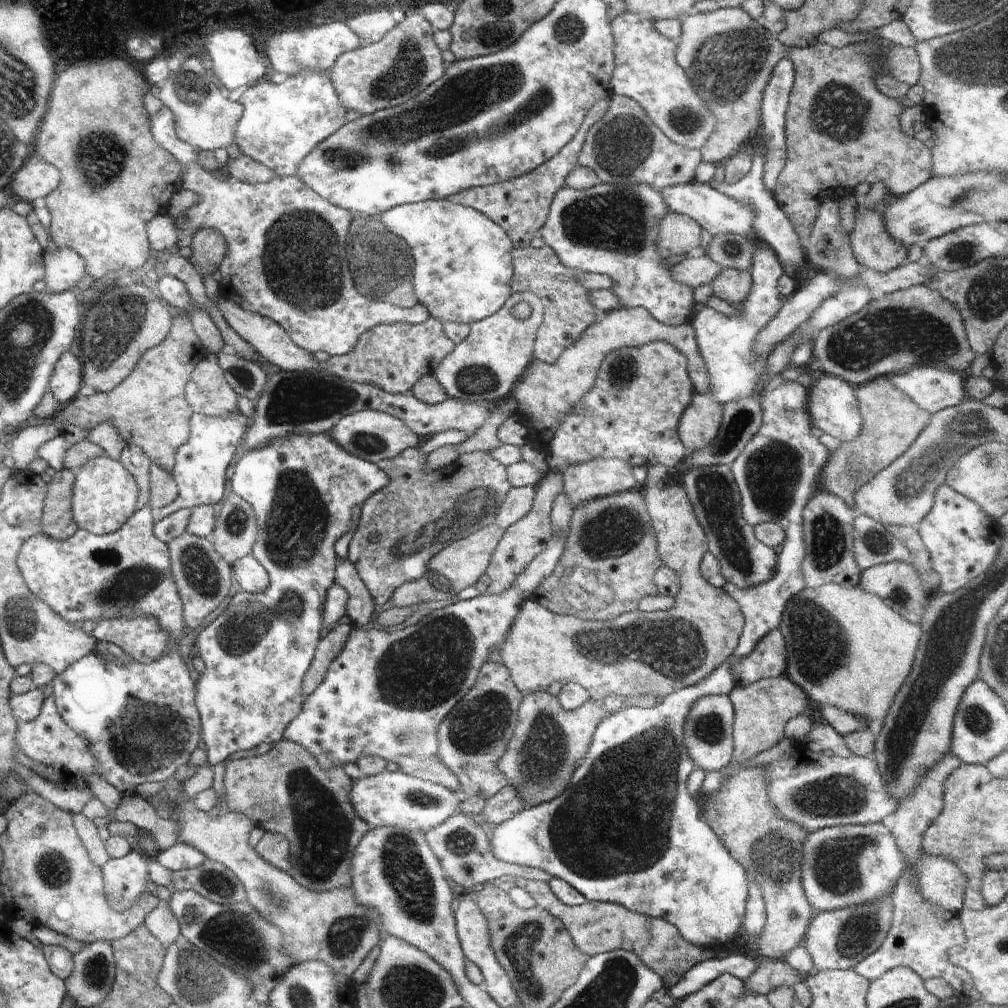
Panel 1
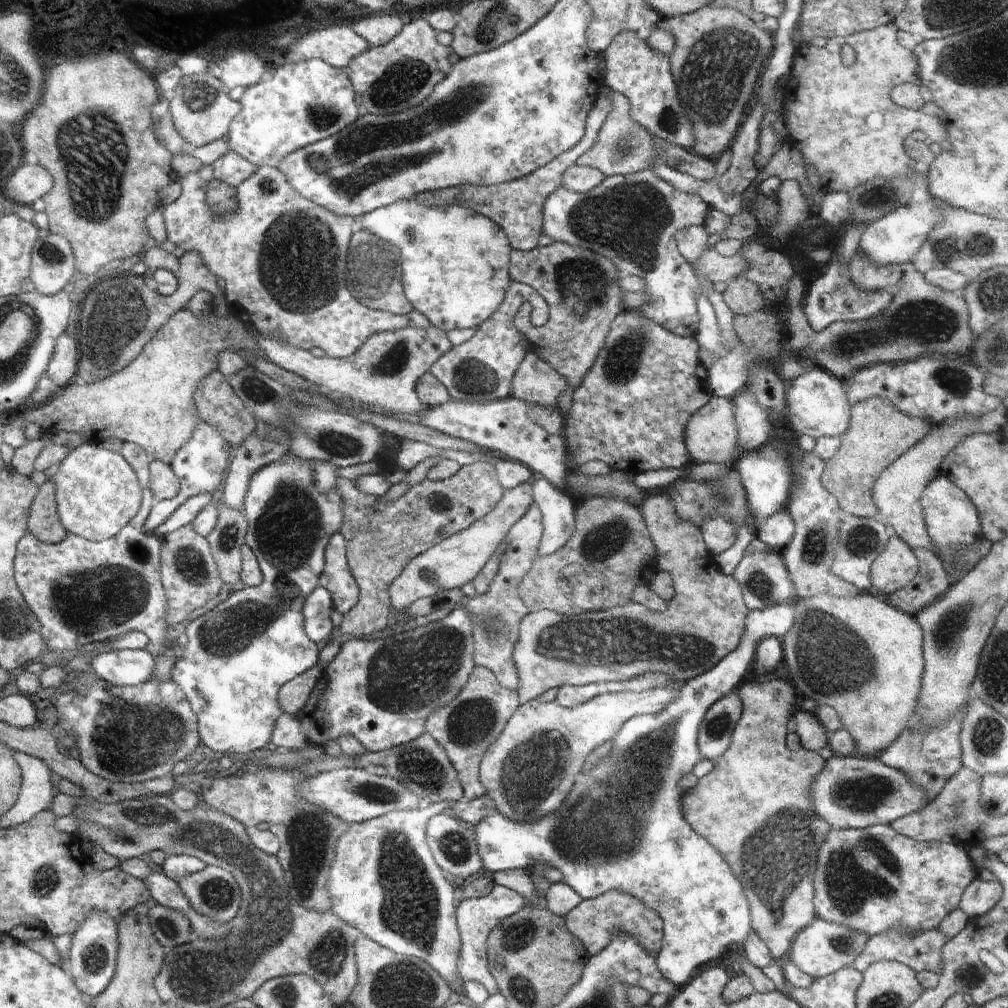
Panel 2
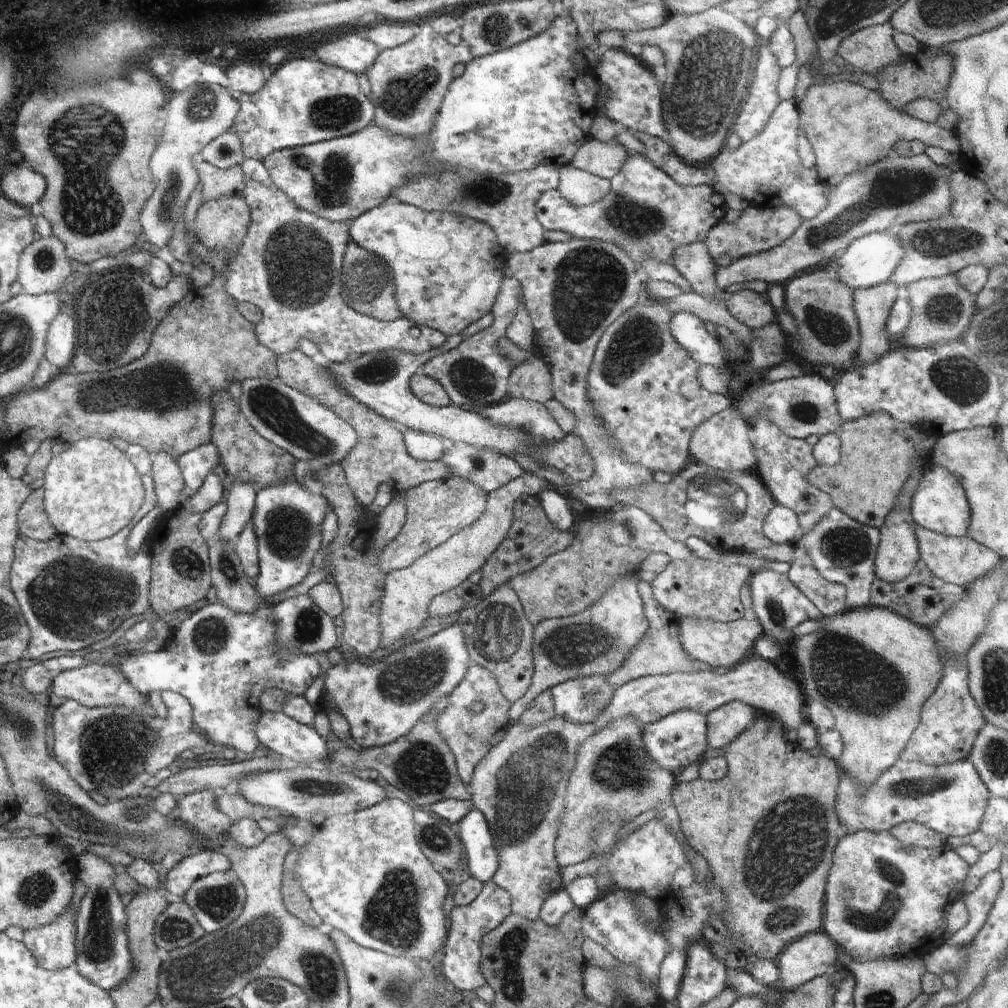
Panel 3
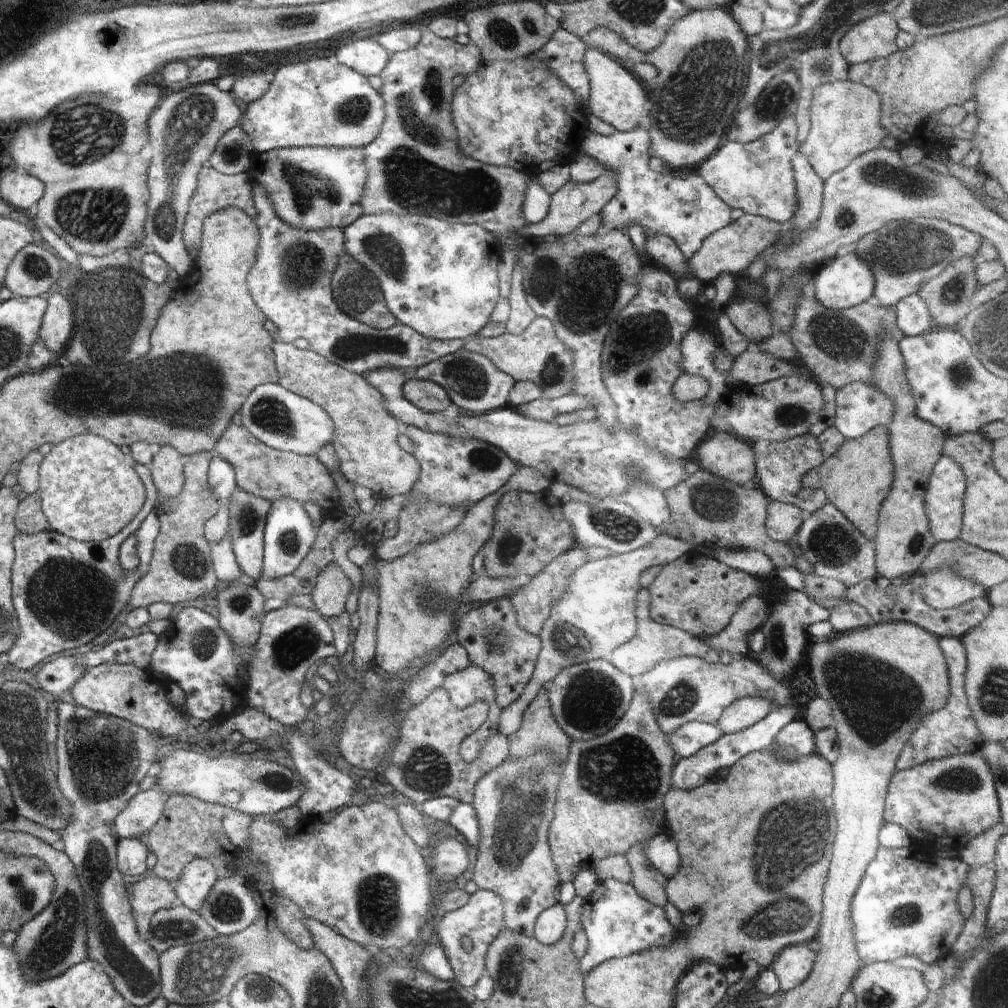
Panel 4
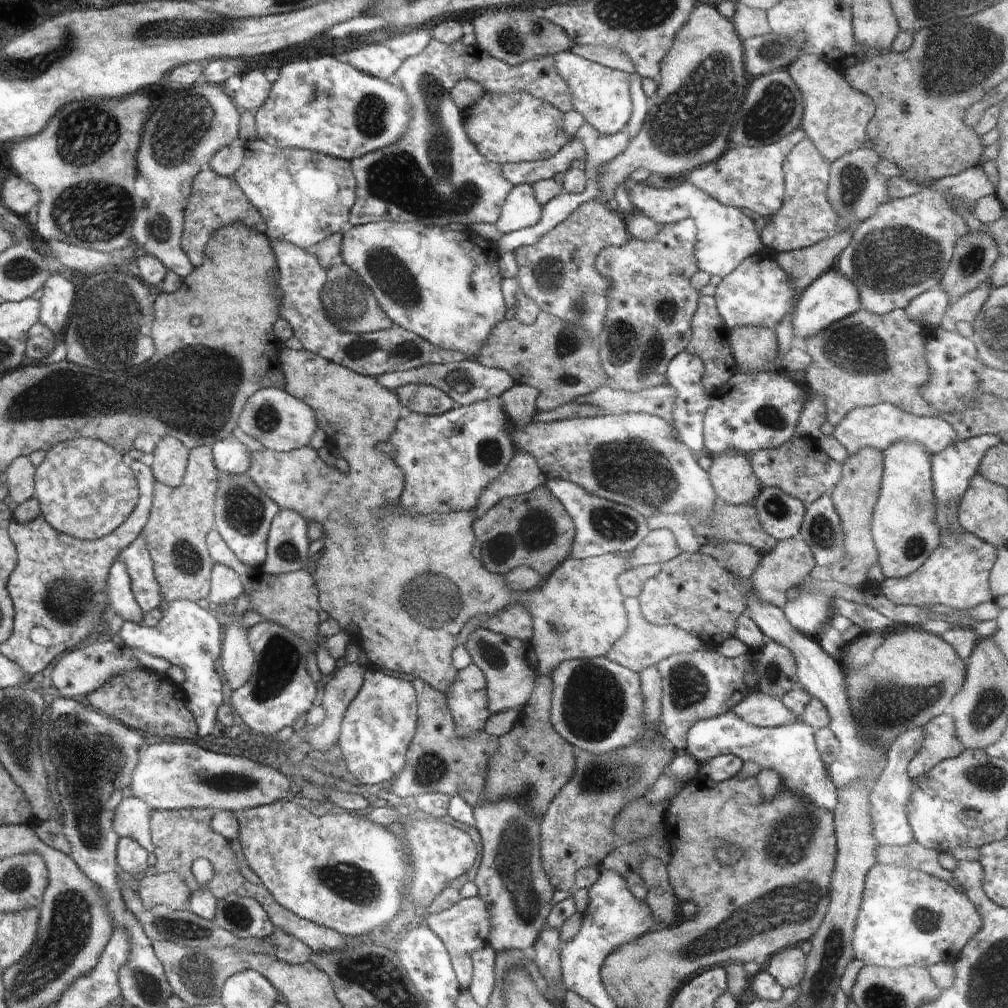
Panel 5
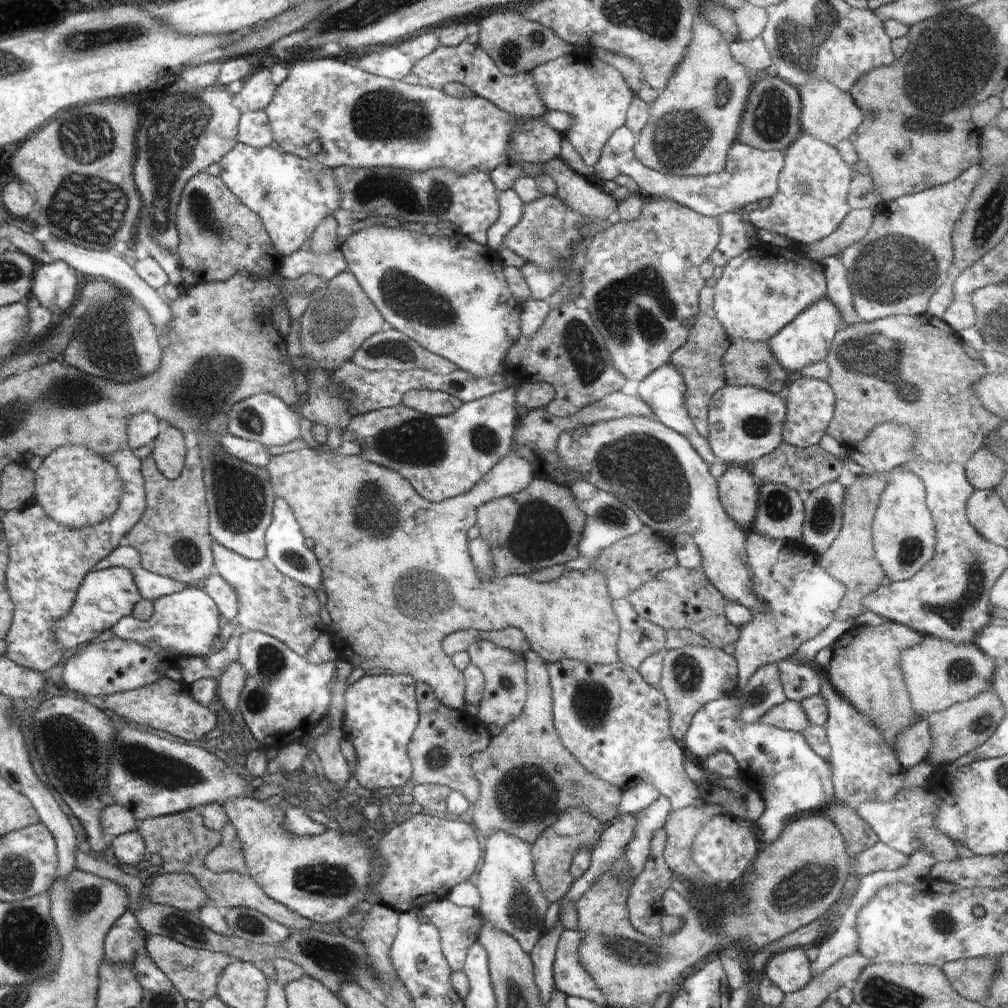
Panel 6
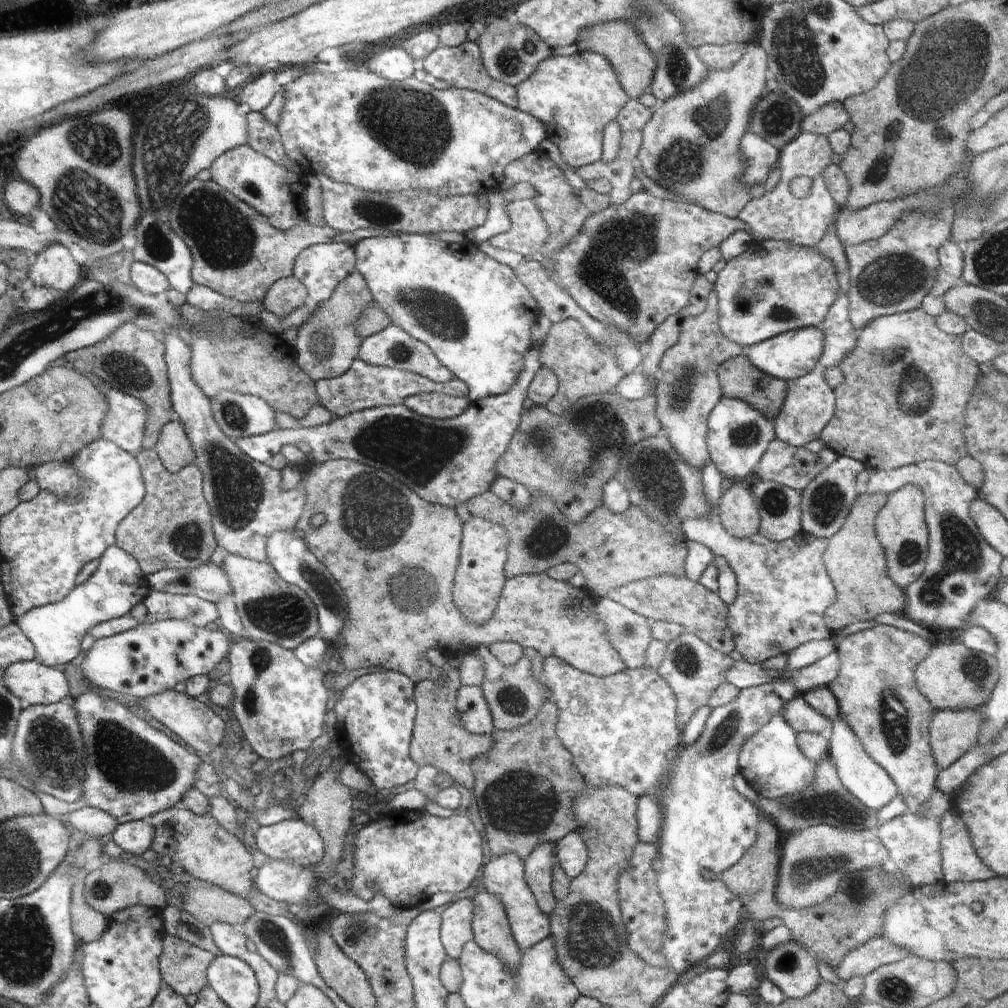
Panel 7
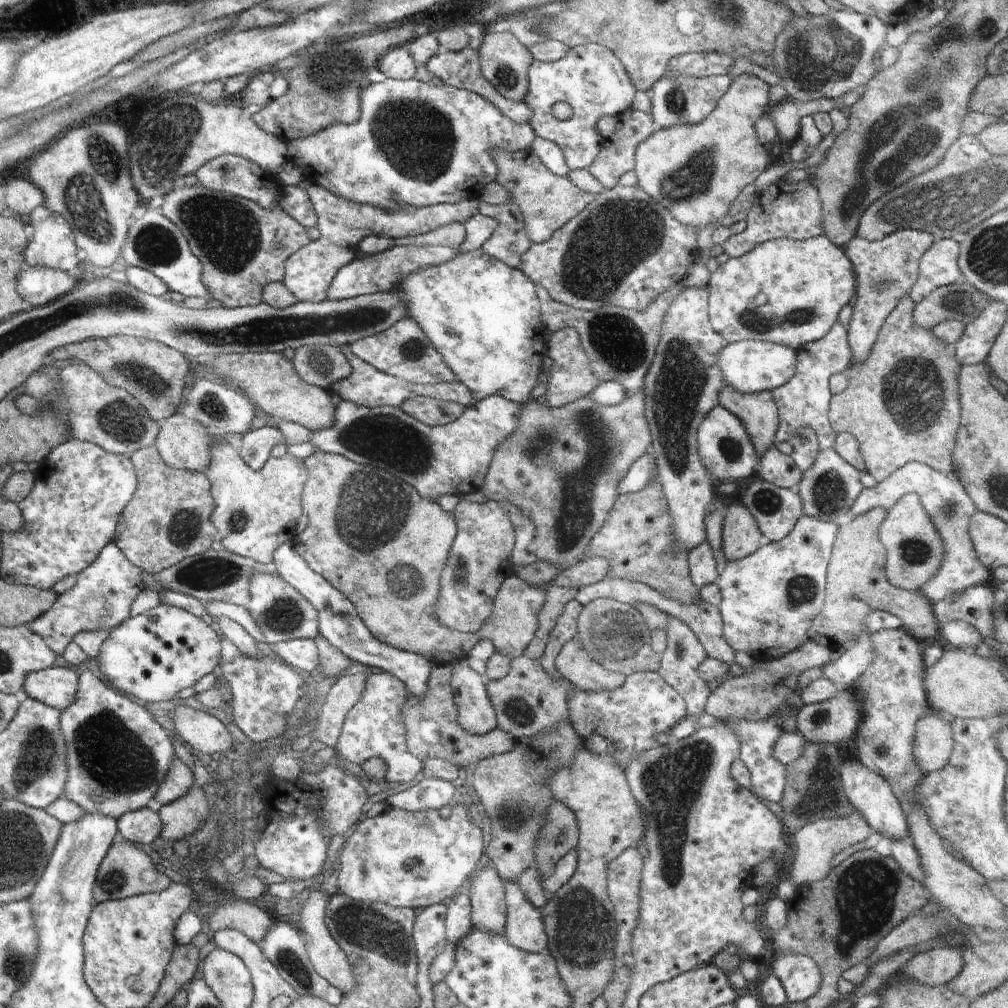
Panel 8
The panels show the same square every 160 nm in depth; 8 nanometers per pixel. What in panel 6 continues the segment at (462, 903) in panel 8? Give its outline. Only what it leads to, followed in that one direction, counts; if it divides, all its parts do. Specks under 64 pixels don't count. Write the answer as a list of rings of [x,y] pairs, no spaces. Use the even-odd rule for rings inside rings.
[[[444,897],[434,902],[430,901],[430,904],[420,908],[418,916],[421,920],[426,918],[439,930],[441,949],[451,970],[462,971],[468,947],[477,942],[479,930],[482,928],[483,918],[480,912],[475,908],[458,906],[447,897]]]

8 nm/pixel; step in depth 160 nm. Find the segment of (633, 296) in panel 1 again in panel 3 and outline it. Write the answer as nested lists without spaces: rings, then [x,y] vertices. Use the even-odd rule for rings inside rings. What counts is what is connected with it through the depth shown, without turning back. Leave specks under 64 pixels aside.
[[[630,155],[623,167],[611,178],[611,189],[595,203],[576,206],[561,195],[559,189],[544,192],[536,201],[535,213],[544,230],[560,230],[574,239],[598,239],[623,248],[636,266],[645,261],[654,261],[665,265],[675,264],[675,250],[682,245],[704,239],[708,231],[723,221],[728,209],[722,194],[713,186],[679,185],[671,176],[656,168],[648,158]],[[686,311],[675,312],[670,319],[670,330],[676,342],[701,365],[716,365],[724,368],[726,359],[719,338],[710,335],[704,321]]]

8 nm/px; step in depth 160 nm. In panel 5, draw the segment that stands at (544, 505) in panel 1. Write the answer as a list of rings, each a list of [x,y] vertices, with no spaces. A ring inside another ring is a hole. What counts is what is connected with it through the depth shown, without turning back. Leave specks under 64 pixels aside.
[[[484,627],[475,628],[465,642],[471,659],[487,680],[488,710],[492,716],[502,711],[520,712],[534,690],[539,660],[531,641],[506,637]]]

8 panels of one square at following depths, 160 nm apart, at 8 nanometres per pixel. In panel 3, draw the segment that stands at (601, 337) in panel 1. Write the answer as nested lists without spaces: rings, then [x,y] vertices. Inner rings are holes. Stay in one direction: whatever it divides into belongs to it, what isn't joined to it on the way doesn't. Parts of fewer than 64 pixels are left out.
[[[530,357],[511,370],[509,396],[539,403],[554,398],[549,365],[538,357]]]

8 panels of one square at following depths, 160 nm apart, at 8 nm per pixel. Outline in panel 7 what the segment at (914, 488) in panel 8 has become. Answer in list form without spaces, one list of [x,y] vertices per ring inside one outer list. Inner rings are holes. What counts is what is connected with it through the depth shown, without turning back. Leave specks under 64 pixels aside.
[[[925,460],[919,463],[904,465],[896,470],[868,470],[868,492],[884,492],[890,494],[896,490],[896,484],[916,484],[924,492],[926,498],[925,519],[929,530],[929,551],[925,569],[920,576],[902,590],[905,603],[901,613],[906,619],[927,627],[927,630],[960,631],[967,625],[967,619],[980,601],[991,598],[998,590],[1002,578],[1000,567],[1003,556],[995,551],[980,534],[974,519],[970,516],[970,503],[977,498],[977,490],[964,482],[954,465],[935,460]]]

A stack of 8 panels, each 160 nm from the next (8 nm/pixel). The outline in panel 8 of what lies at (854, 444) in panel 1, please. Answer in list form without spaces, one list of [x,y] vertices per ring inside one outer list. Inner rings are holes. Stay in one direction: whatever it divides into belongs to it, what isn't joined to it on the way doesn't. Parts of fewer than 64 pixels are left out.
[[[871,508],[851,521],[838,524],[838,534],[828,564],[828,584],[826,584],[826,606],[822,614],[813,618],[808,629],[810,640],[823,644],[830,650],[842,648],[852,634],[858,632],[862,614],[874,608],[888,610],[902,620],[903,628],[923,645],[938,642],[950,647],[940,636],[939,626],[931,602],[920,591],[907,591],[888,584],[886,580],[887,552],[880,544],[878,528],[889,512],[884,508]]]

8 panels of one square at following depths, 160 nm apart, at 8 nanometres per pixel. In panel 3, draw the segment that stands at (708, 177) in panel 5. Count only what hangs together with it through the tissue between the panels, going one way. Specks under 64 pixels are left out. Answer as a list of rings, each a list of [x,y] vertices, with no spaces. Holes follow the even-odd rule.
[[[784,100],[767,120],[762,132],[748,142],[742,142],[734,150],[724,146],[708,164],[715,170],[715,182],[712,184],[714,190],[722,196],[734,193],[758,210],[790,207],[802,220],[816,216],[826,206],[831,186],[826,182],[804,184],[799,179],[802,166],[796,150],[798,124],[796,104],[792,100]]]

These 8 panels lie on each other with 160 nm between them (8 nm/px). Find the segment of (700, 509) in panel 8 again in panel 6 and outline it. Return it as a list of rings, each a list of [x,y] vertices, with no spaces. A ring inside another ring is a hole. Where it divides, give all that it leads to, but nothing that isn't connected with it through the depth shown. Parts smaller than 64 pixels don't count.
[[[704,285],[700,289],[699,313],[695,323],[689,328],[687,341],[672,353],[670,360],[674,367],[681,370],[686,386],[685,407],[692,417],[696,430],[704,437],[709,434],[707,418],[710,399],[719,388],[727,384],[723,354],[731,343],[728,333],[716,318],[713,307],[714,295],[715,290],[712,287]]]

